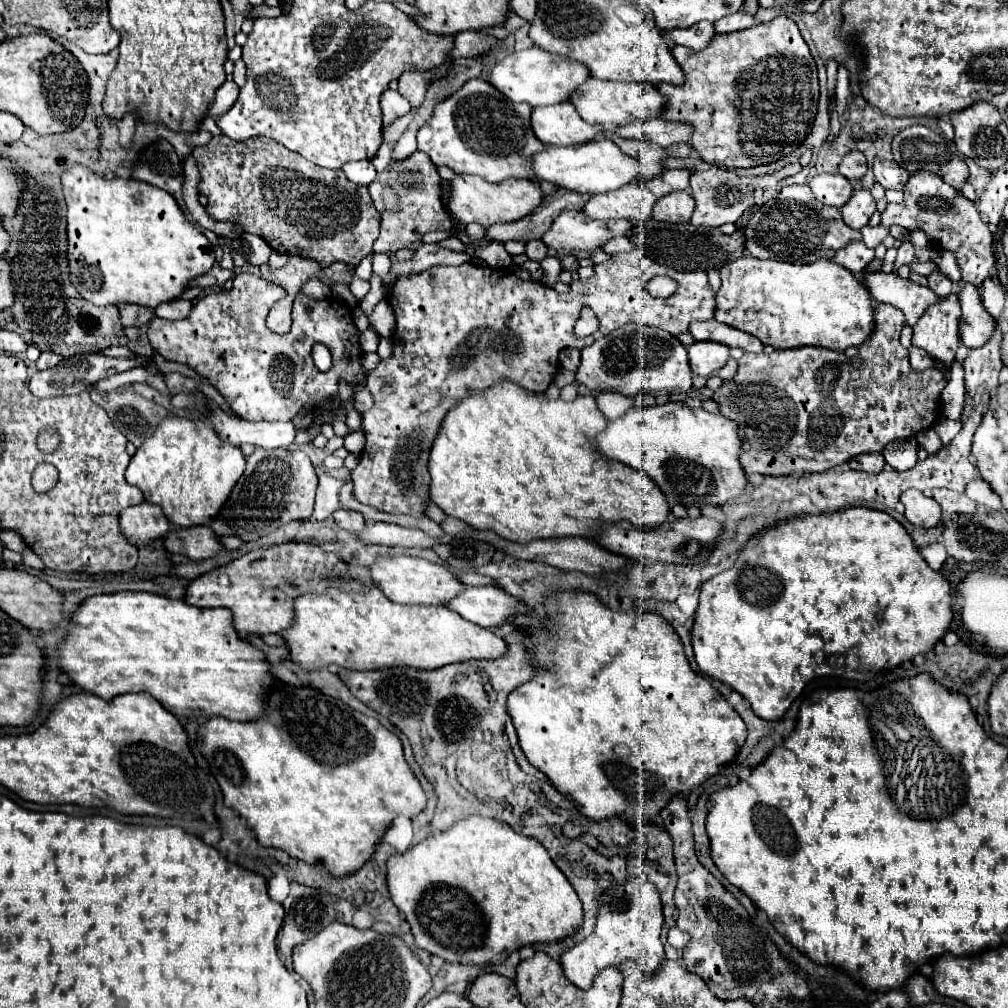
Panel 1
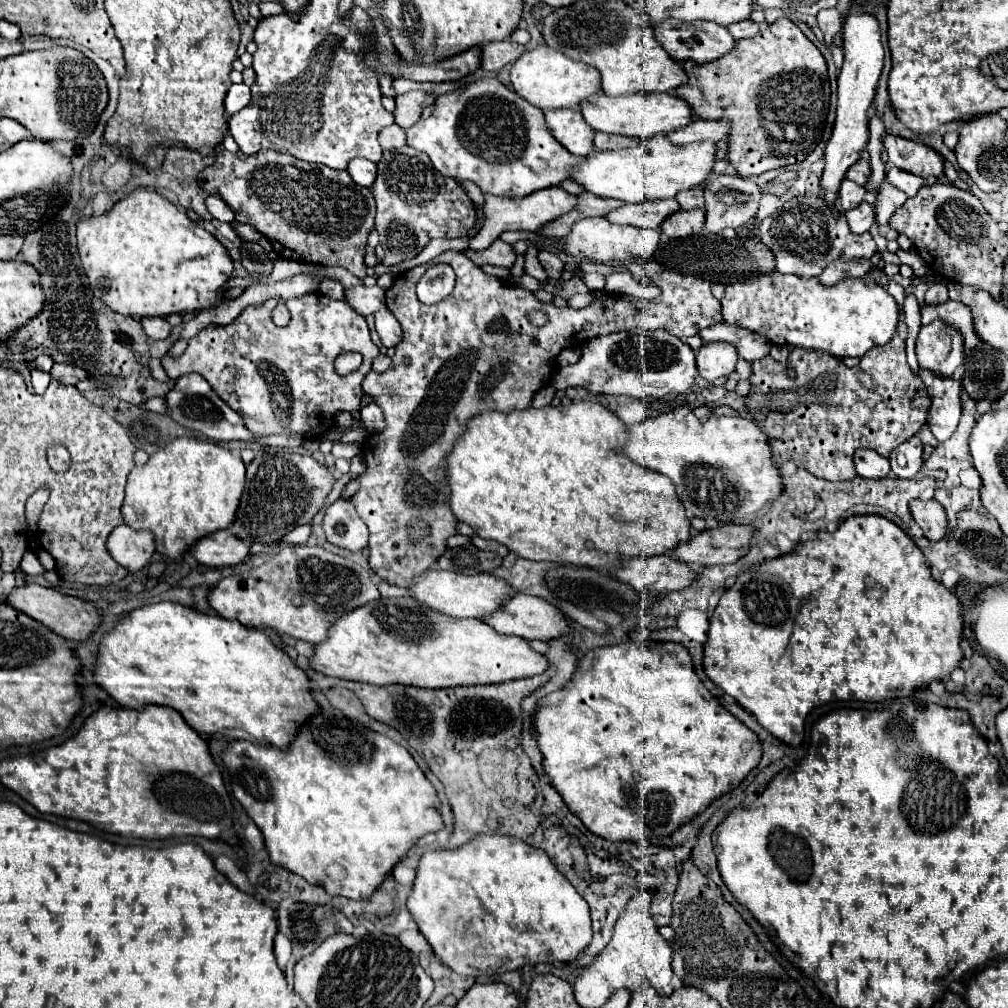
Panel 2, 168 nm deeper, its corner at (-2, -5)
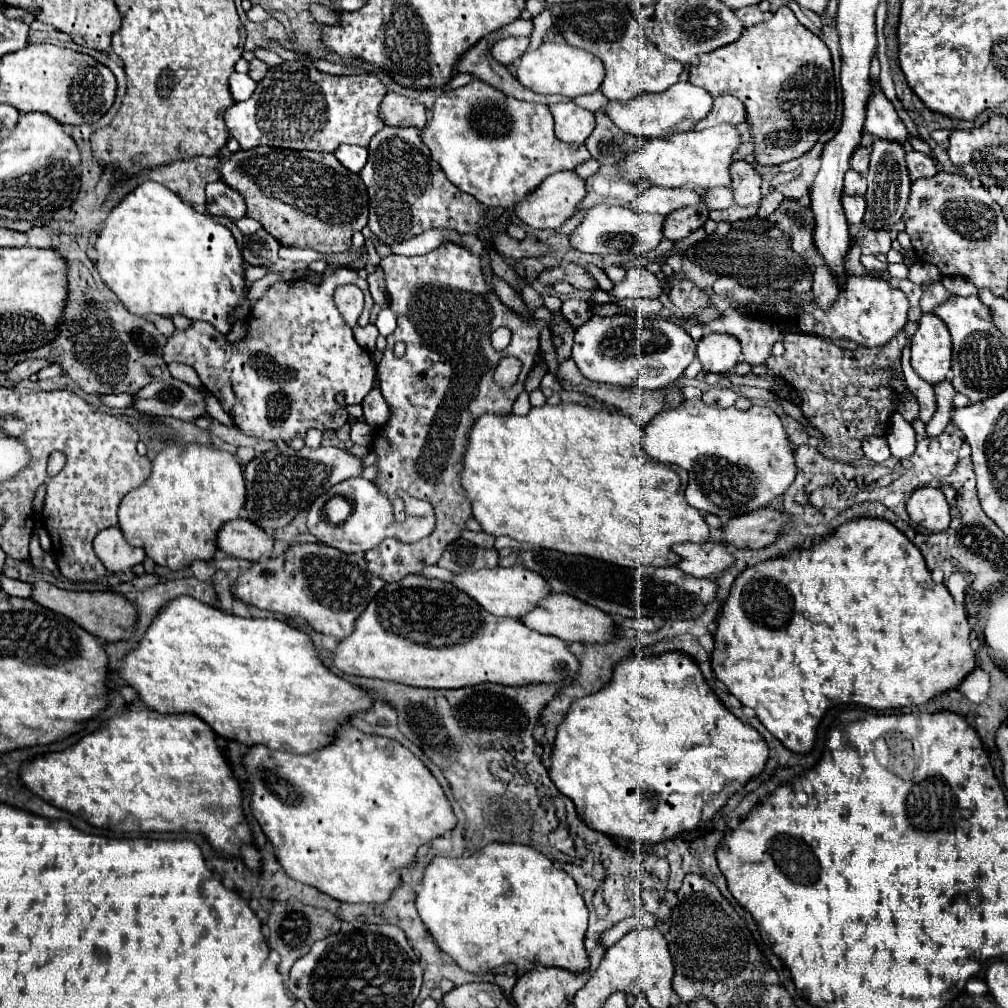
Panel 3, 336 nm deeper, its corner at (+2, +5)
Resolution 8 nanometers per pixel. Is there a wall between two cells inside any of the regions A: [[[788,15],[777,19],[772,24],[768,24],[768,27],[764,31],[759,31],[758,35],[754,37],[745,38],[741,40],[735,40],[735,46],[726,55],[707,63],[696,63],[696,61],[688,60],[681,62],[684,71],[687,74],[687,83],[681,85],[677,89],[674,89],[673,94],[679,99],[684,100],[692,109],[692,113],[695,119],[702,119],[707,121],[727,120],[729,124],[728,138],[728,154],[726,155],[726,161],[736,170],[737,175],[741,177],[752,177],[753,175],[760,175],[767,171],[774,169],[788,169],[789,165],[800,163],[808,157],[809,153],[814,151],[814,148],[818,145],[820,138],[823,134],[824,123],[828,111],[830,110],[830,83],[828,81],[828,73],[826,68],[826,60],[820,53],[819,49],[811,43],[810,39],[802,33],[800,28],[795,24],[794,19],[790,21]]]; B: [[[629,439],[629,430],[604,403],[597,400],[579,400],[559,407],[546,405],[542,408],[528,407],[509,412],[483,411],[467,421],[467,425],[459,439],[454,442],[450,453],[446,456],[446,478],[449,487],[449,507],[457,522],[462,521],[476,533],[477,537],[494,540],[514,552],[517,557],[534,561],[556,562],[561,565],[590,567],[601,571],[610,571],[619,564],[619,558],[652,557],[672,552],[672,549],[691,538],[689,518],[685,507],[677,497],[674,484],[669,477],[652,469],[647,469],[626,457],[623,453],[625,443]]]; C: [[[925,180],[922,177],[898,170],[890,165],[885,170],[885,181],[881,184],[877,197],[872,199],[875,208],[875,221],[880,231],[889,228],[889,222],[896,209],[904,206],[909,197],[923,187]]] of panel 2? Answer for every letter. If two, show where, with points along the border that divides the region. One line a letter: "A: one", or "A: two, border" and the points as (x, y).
A: one
B: one
C: two, border (885, 180), (901, 190), (908, 198)

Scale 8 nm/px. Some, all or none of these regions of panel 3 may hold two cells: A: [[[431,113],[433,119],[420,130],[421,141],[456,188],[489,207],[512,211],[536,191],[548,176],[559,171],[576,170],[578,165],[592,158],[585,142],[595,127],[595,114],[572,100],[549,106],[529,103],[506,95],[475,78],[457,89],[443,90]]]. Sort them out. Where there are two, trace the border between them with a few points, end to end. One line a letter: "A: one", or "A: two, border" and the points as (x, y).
A: two, border (549, 106), (549, 112), (553, 119), (552, 128), (554, 135), (565, 143), (584, 144)

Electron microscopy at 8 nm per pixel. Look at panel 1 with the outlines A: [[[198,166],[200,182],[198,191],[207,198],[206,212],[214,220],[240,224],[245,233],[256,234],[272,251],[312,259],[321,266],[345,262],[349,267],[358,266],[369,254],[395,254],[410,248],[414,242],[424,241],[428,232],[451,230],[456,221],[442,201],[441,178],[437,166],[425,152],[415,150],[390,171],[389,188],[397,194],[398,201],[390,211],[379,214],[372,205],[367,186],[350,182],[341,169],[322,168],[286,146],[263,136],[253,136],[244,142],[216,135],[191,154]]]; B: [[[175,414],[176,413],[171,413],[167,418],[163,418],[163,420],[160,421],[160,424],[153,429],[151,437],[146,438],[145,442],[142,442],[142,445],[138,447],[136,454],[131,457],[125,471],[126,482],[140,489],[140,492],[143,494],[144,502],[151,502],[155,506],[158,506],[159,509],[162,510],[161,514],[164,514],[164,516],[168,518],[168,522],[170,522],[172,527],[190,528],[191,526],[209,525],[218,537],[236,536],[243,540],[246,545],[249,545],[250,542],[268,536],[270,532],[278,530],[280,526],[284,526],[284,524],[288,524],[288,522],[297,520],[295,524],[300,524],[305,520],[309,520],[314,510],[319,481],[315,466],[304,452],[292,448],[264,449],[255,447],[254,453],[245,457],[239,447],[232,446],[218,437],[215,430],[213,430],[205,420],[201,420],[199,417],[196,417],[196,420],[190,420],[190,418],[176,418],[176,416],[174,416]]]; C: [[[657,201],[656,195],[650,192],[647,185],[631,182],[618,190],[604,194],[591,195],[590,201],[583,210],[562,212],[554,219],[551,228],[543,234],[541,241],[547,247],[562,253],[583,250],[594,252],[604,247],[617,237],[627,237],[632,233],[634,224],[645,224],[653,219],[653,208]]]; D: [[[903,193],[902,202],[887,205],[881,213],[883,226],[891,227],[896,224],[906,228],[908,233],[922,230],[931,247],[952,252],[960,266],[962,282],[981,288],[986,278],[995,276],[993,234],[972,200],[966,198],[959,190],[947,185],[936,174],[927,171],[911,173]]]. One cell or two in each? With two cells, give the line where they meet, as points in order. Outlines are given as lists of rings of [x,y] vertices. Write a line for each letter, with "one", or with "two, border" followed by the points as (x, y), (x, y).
A: two, border (381, 214), (378, 234), (372, 244), (373, 252)
B: two, border (245, 457), (245, 468), (241, 476), (233, 486), (227, 500), (209, 524)
C: two, border (582, 211), (594, 219), (623, 218), (628, 219), (633, 224)
D: one

